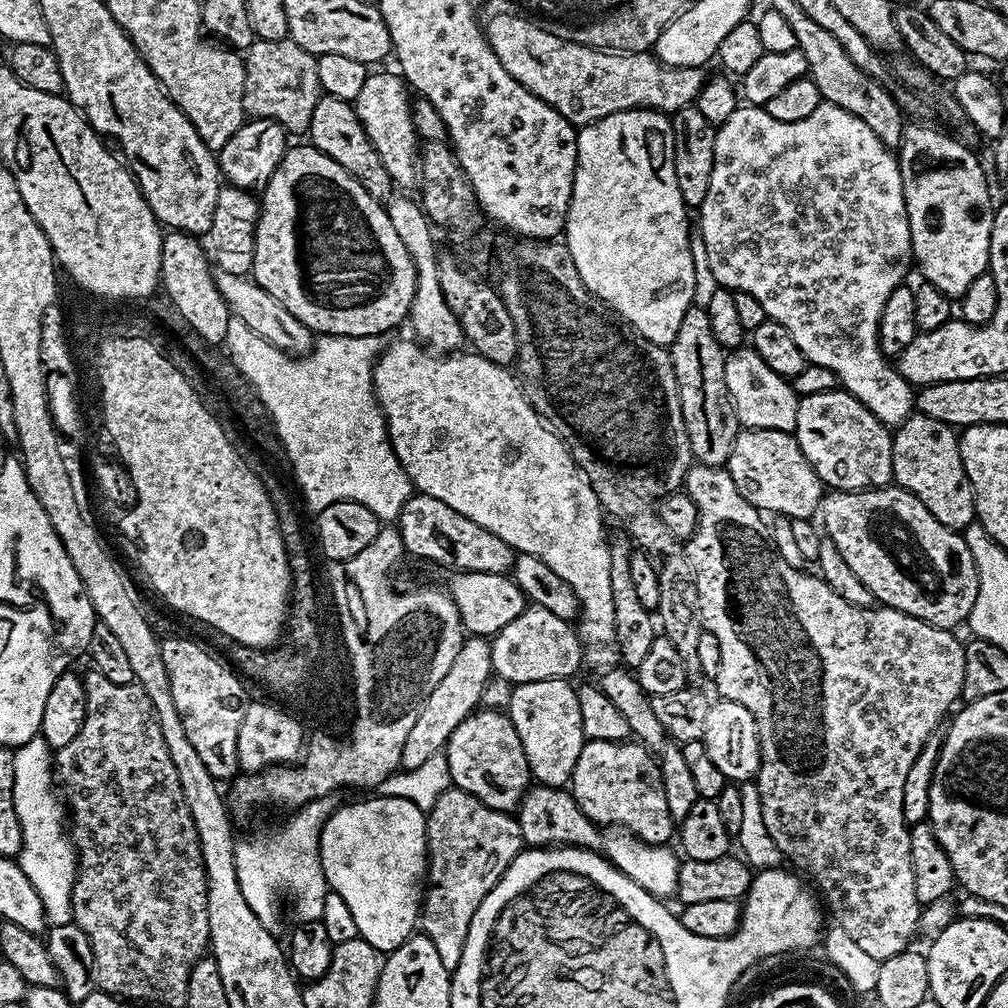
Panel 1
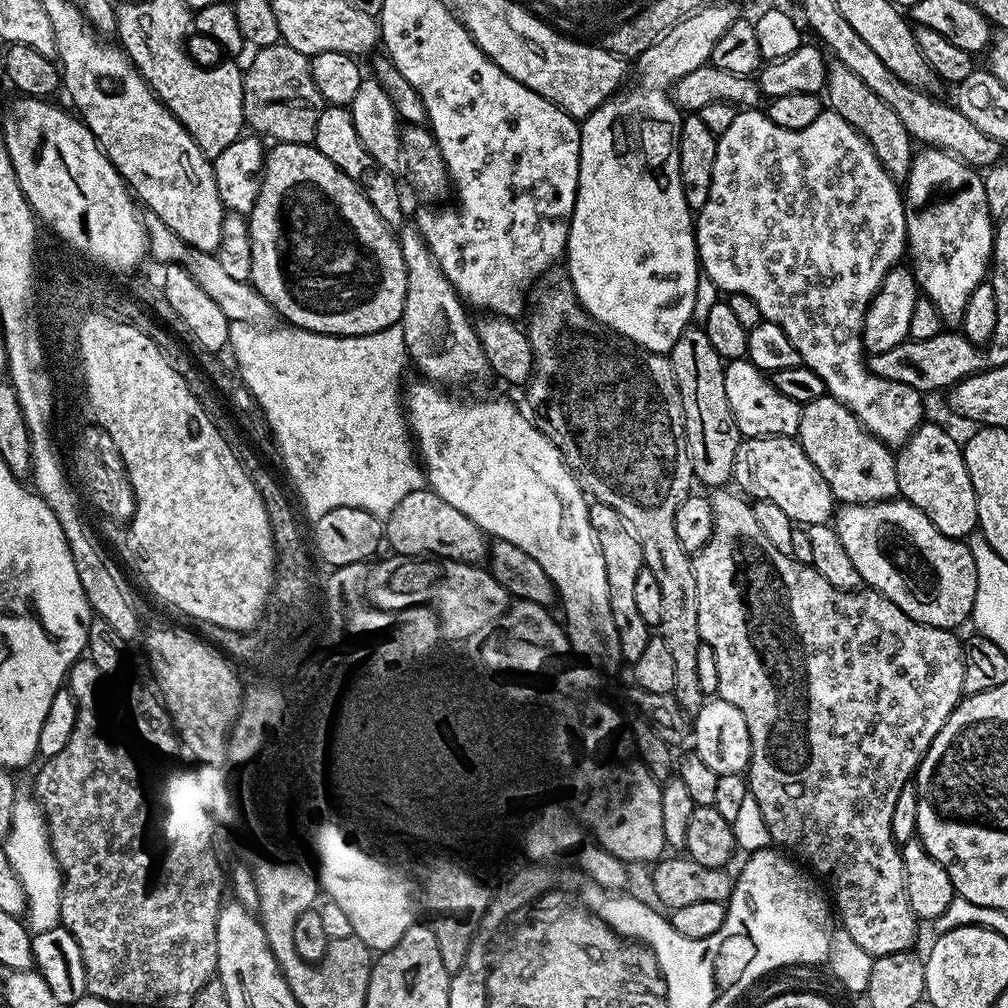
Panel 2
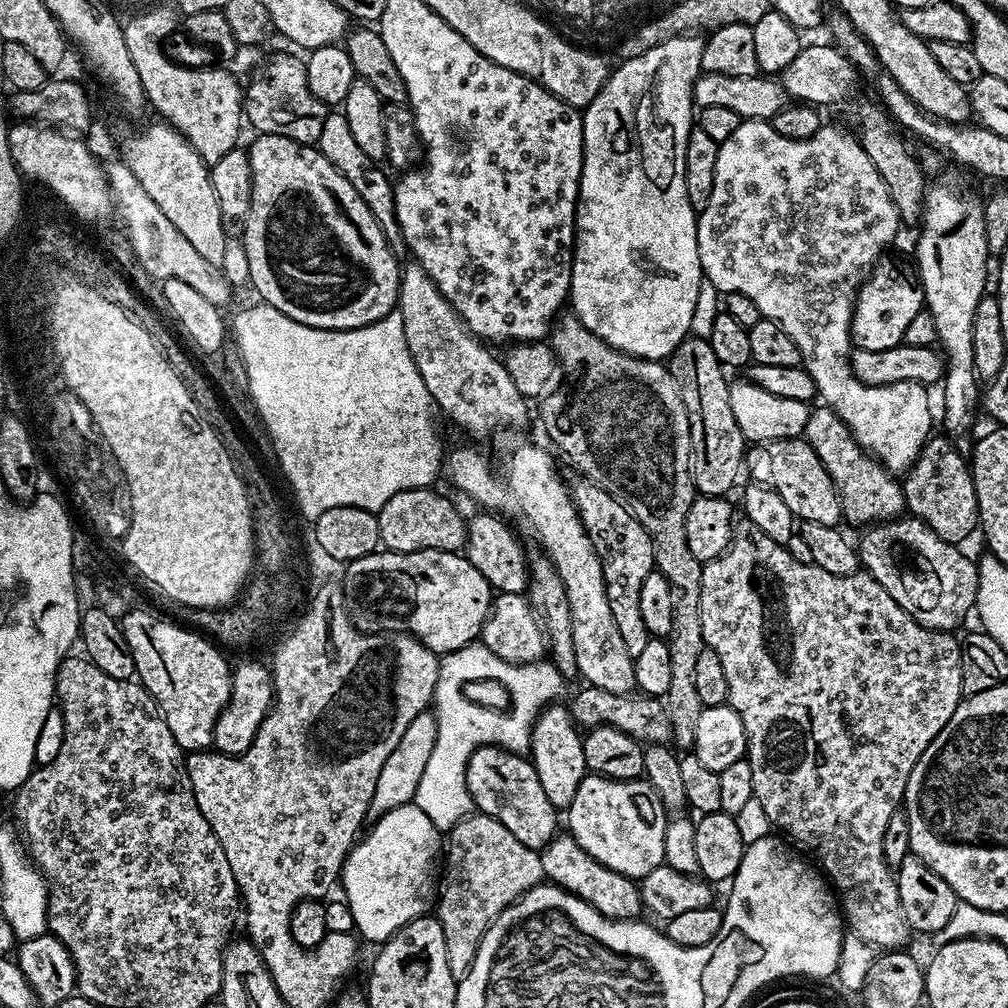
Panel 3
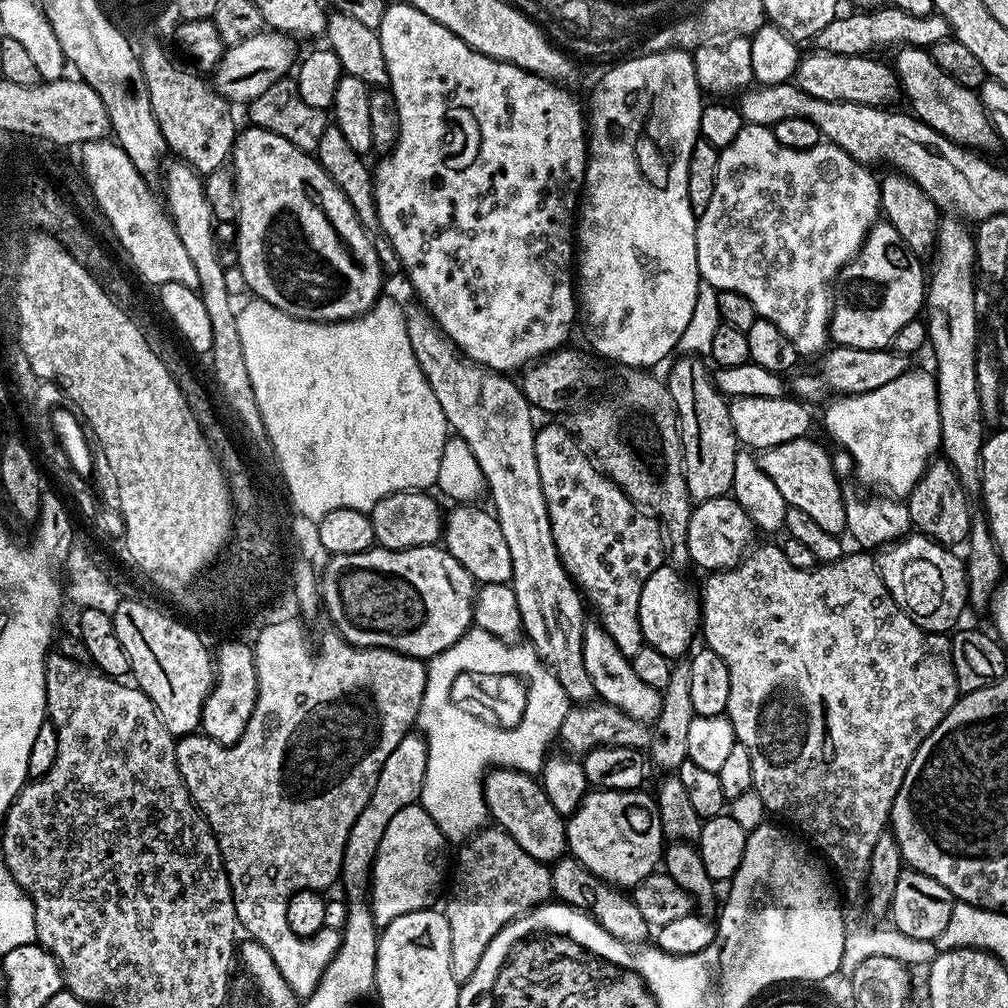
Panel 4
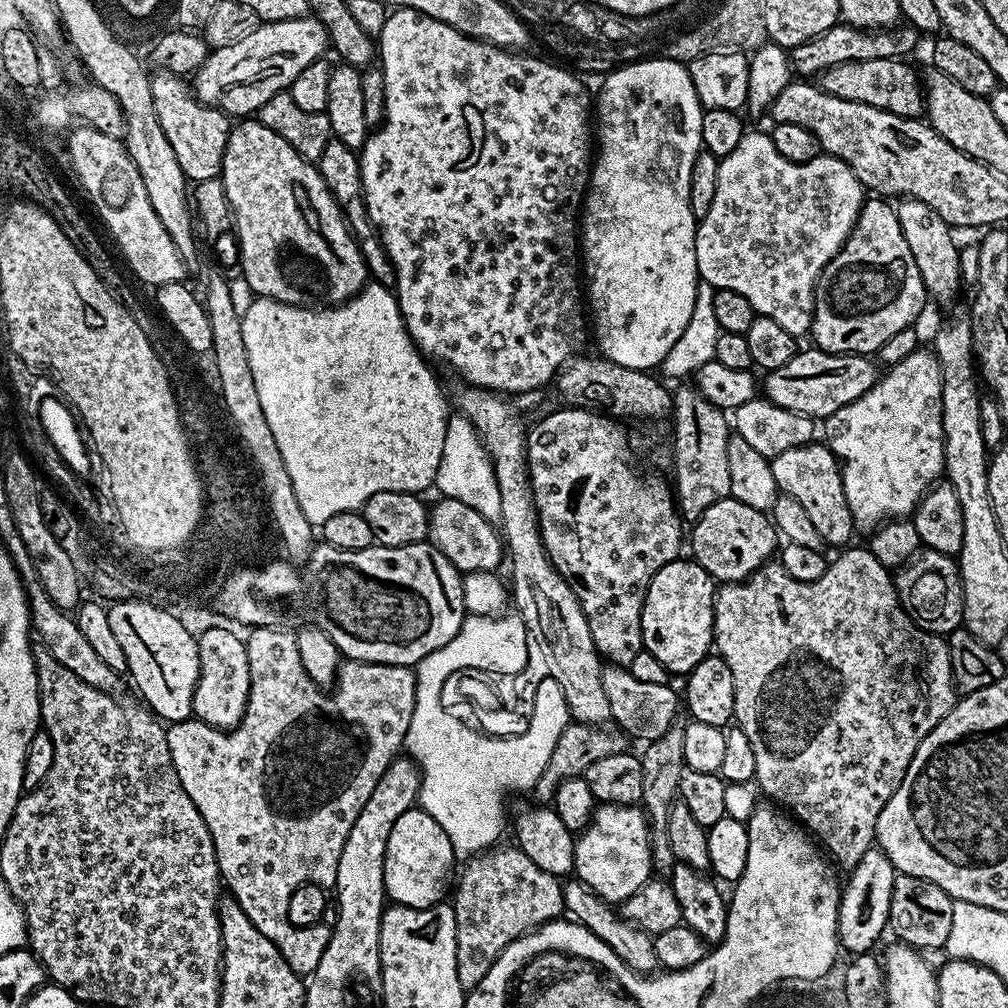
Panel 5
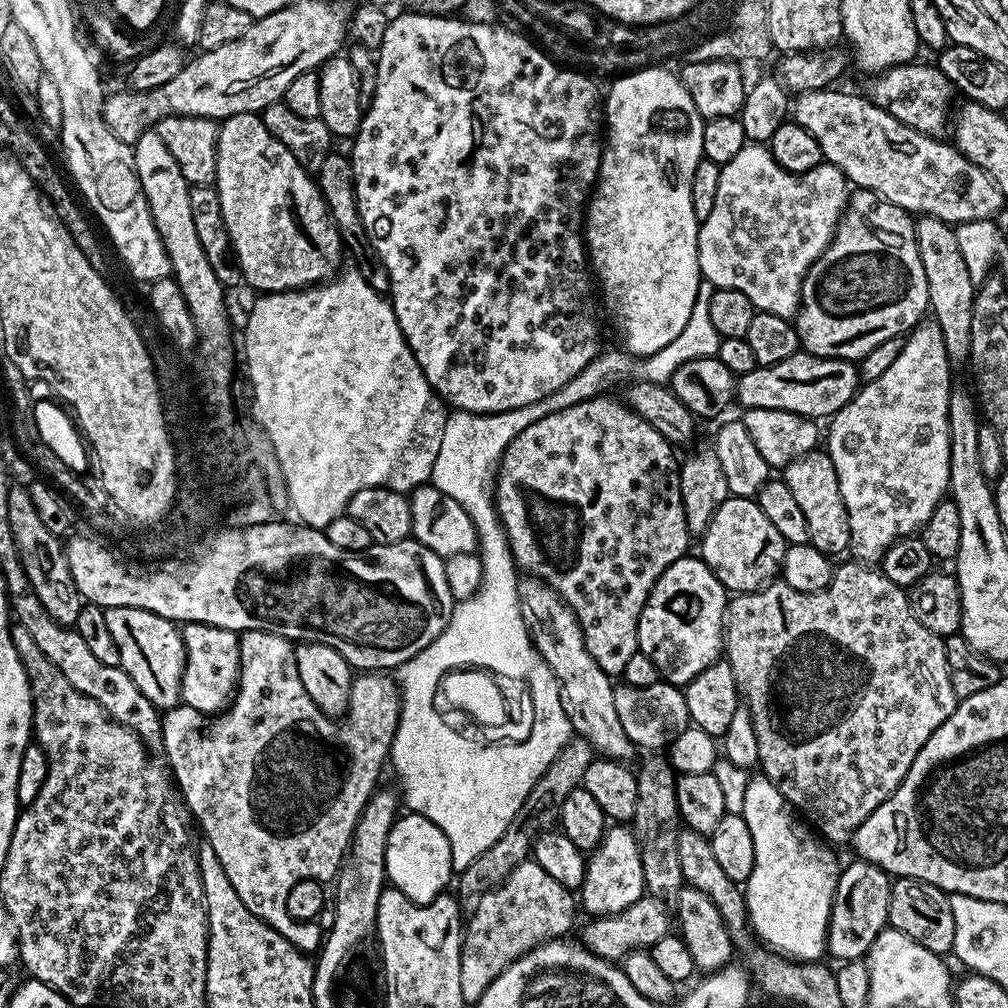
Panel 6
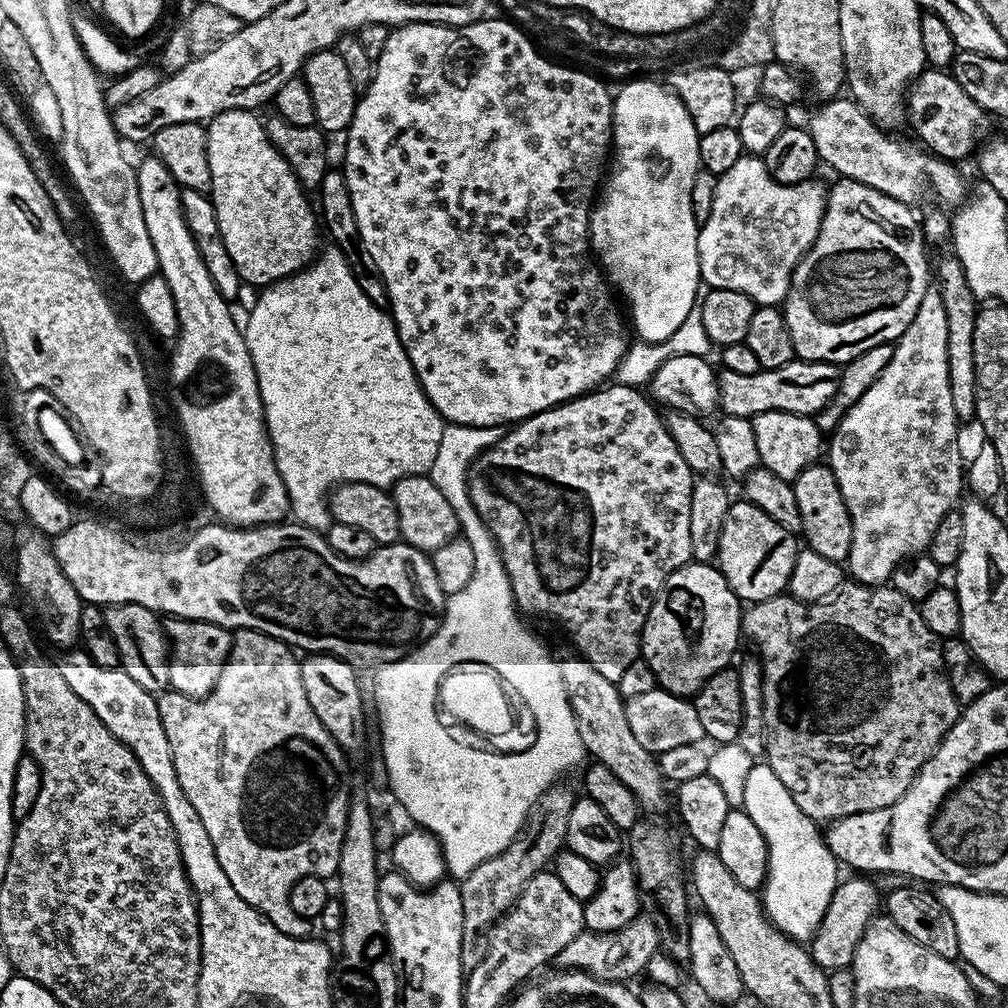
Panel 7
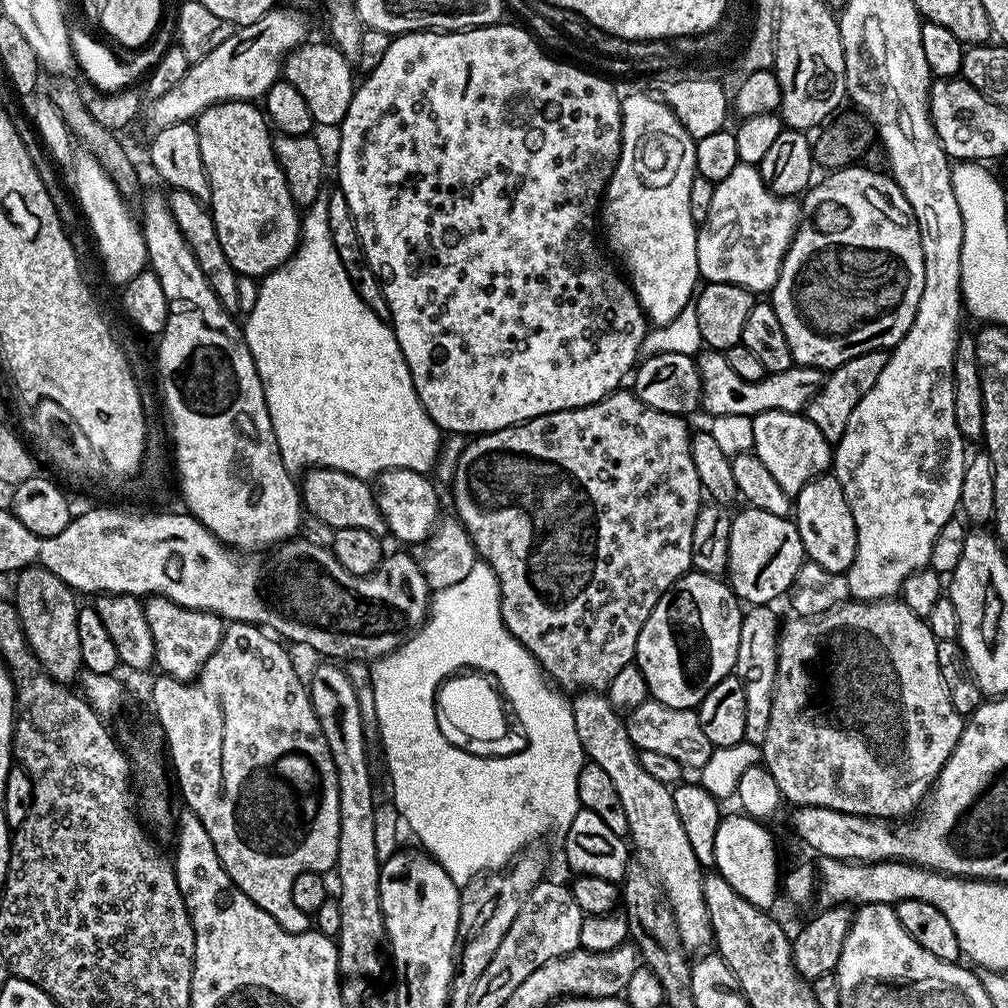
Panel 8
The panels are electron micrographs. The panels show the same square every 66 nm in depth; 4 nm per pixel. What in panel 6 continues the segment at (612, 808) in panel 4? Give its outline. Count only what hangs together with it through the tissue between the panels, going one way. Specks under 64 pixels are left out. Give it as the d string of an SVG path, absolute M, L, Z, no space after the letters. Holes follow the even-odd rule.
M609 827L584 865L584 884L578 890L578 900L583 911L585 908L592 918L616 916L634 906L634 902L638 902L638 898L645 894L642 858L636 836L631 827Z

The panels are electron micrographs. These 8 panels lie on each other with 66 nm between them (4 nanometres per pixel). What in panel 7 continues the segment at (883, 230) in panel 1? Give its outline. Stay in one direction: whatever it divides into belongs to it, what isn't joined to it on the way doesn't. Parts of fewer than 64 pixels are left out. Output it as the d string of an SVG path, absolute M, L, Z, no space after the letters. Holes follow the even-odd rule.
M745 154L719 176L714 190L714 206L710 206L710 218L699 225L698 258L700 279L708 288L729 288L742 290L760 306L783 305L790 290L790 278L801 256L818 236L828 201L828 188L820 185L816 178L809 178L797 184L783 184L770 174L763 159L756 154ZM929 286L924 295L924 301L918 306L918 314L914 314L914 322L906 326L906 330L895 341L892 357L886 365L886 370L882 370L880 377L854 402L854 406L849 410L836 431L831 433L832 445L826 448L826 463L831 468L834 478L838 478L838 486L842 490L842 498L848 507L848 513L852 519L852 541L850 542L850 554L846 561L846 572L857 584L870 584L873 586L884 586L891 581L896 565L914 556L923 553L928 544L932 541L934 530L938 530L938 522L948 512L957 507L961 499L960 488L966 484L966 468L960 464L960 436L956 433L958 421L954 414L954 402L950 402L950 378L948 377L948 363L946 362L946 306L942 306L942 294L939 287Z

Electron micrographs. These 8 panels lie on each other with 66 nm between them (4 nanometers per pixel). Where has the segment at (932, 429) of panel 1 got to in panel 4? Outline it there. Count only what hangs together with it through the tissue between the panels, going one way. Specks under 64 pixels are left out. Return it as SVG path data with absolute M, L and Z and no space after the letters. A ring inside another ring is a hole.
M933 459L918 486L914 486L914 490L906 498L913 529L919 535L926 536L929 540L937 540L945 546L963 545L968 539L968 531L971 530L974 519L968 500L970 493L962 486L958 474L954 474L947 460Z

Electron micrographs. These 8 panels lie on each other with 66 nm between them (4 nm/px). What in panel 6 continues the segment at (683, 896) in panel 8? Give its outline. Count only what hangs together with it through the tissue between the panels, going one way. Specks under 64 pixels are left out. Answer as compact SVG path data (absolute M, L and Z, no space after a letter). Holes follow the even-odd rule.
M525 575L517 583L516 593L520 595L520 613L528 623L532 642L560 684L562 710L566 710L566 718L572 724L573 733L587 741L601 757L621 762L631 761L631 756L637 755L638 749L630 742L630 738L626 738L626 730L622 730L618 709L614 706L616 688L613 677L606 675L602 666L590 658L590 650L586 650L576 615L549 584L537 580L535 576Z

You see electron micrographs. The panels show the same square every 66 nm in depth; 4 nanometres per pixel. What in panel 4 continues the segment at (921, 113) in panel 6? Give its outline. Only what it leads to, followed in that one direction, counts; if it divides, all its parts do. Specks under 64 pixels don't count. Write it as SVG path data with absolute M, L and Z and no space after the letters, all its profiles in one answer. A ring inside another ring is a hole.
M819 50L801 55L800 65L796 67L794 83L806 94L823 100L838 102L854 102L865 104L871 108L892 106L901 99L900 80L896 76L895 67L891 63L883 64L880 60L872 60L871 55L847 56L846 54L830 54Z

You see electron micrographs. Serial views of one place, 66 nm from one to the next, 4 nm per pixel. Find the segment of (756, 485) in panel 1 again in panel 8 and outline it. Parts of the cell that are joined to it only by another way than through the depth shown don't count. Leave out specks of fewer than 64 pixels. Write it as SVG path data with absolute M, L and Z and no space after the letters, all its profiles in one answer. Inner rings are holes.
M835 474L815 476L794 498L794 519L796 529L802 538L805 557L811 563L822 566L822 570L847 573L848 567L854 562L854 554L858 550L858 534L854 526L854 514L850 514L850 502L846 502L846 494Z

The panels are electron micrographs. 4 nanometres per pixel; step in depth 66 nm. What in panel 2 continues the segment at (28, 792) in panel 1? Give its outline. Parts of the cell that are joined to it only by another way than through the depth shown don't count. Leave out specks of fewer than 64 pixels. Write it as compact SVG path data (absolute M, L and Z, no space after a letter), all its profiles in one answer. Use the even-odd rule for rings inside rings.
M18 798L14 802L14 810L12 811L12 829L9 830L7 836L2 840L2 851L6 854L6 858L10 858L10 866L14 870L14 874L18 874L18 882L22 884L22 890L26 896L28 903L26 909L26 924L33 933L45 932L60 924L60 889L62 887L62 873L60 864L54 858L52 853L52 843L48 841L48 830L44 813L41 812L39 803L35 799Z

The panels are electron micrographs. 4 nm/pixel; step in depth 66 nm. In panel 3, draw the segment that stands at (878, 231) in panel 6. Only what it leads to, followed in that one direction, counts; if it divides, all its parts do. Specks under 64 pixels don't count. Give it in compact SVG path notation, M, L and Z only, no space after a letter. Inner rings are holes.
M881 258L875 263L873 263L870 271L867 273L868 281L860 288L860 293L855 293L854 296L854 307L852 310L852 327L850 329L852 333L852 343L857 348L862 350L890 350L894 345L901 343L906 334L906 326L909 322L914 319L914 314L918 314L924 308L924 291L920 288L920 281L918 279L917 273L914 271L913 265L911 263L903 264L900 260L887 260L887 258Z

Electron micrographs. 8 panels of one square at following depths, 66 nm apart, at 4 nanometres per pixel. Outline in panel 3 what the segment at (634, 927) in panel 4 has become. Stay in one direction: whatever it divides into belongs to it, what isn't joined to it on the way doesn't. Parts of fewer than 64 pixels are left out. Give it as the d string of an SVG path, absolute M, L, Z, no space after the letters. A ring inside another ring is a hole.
M557 834L540 852L540 857L542 870L551 883L592 904L604 916L611 916L613 920L635 920L645 911L644 902L640 899L639 883L590 858L590 854L578 846L571 834Z

